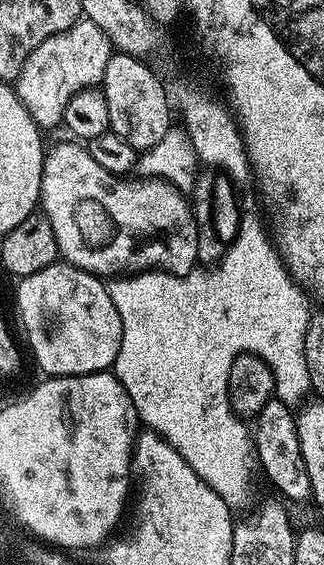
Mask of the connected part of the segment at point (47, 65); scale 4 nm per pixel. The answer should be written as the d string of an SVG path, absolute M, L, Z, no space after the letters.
M87 20L75 22L73 26L66 28L66 32L58 32L50 36L50 40L42 40L42 44L34 48L16 77L16 95L22 100L37 126L59 127L64 120L66 104L70 104L75 94L82 92L87 86L96 86L103 79L106 64L113 53L111 40L102 28L98 28L98 24Z

